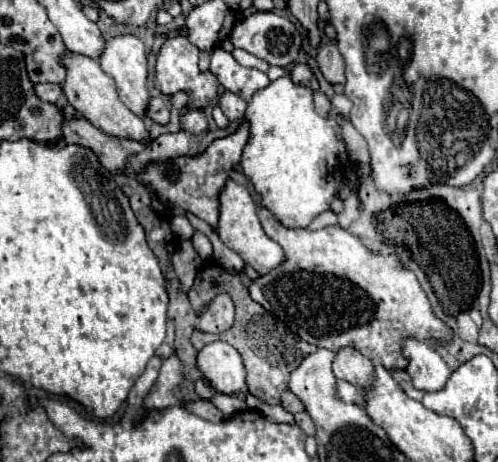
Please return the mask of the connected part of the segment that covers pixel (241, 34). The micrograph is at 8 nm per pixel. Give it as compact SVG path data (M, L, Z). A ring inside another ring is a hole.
M254 12L248 18L244 18L242 22L236 22L230 40L236 48L242 48L250 54L254 54L256 58L266 60L272 66L290 66L296 58L298 52L302 48L302 36L300 32L294 28L292 22L288 22L288 18L282 18L274 12Z

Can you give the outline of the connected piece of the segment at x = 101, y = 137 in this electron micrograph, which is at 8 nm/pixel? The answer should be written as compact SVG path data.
M60 108L60 112L64 116L60 146L78 144L78 146L92 150L98 156L100 164L110 172L124 168L128 154L140 152L144 148L142 142L136 142L136 140L124 140L122 142L118 138L104 134L100 128L92 126L86 118L80 118L80 116L68 118L62 108Z

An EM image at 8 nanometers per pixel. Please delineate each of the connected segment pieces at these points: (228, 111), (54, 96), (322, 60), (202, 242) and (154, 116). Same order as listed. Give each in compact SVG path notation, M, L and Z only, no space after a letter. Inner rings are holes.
M224 92L220 96L218 104L220 104L220 108L222 108L222 112L226 114L228 120L240 120L246 114L246 102L232 92Z
M36 84L34 92L42 102L56 104L62 100L62 86L60 84Z
M334 42L322 44L316 54L318 66L330 84L344 84L344 60Z
M196 232L190 242L192 242L194 250L196 250L202 258L210 258L210 256L212 256L212 244L210 244L210 240L208 240L202 232Z
M162 96L152 98L150 104L148 104L148 108L146 108L146 116L148 116L152 122L156 122L156 124L166 126L168 120L170 120L170 106L168 106L168 100L162 98Z

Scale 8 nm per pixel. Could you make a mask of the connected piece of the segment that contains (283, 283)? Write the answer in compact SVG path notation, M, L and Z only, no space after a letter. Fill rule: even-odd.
M260 210L260 222L266 236L270 236L284 248L286 260L268 274L262 274L256 280L252 280L248 288L250 298L262 304L274 316L278 316L284 324L288 324L290 330L298 332L302 340L326 350L336 350L352 344L374 364L382 364L386 370L392 372L402 370L406 364L404 356L400 356L400 340L404 340L406 336L442 342L448 342L452 338L452 330L434 316L432 306L424 290L420 288L416 276L410 270L402 268L398 256L372 254L366 250L360 238L336 226L328 226L316 232L310 232L306 228L290 230L276 224L268 210Z

